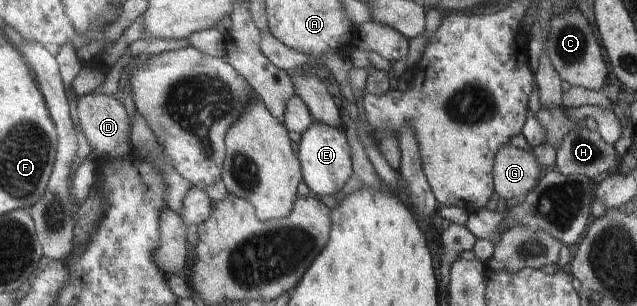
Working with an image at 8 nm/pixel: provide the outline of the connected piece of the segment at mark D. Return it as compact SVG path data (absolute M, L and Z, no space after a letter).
M89 94L78 101L78 118L88 144L99 157L126 157L133 154L131 119L123 103L112 95Z

